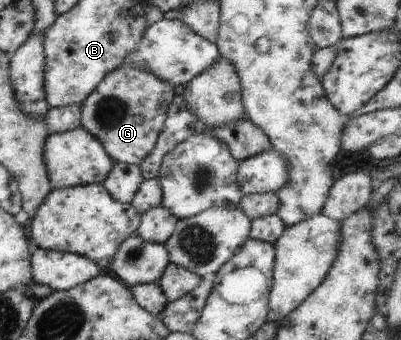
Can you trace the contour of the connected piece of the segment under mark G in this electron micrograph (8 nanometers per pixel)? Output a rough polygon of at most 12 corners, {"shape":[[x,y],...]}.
{"shape":[[119,66],[79,105],[80,127],[138,166],[173,97]]}

